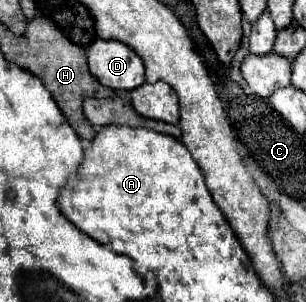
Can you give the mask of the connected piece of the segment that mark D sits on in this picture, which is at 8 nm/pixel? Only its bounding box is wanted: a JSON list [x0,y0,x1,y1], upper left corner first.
[87,40,145,90]

